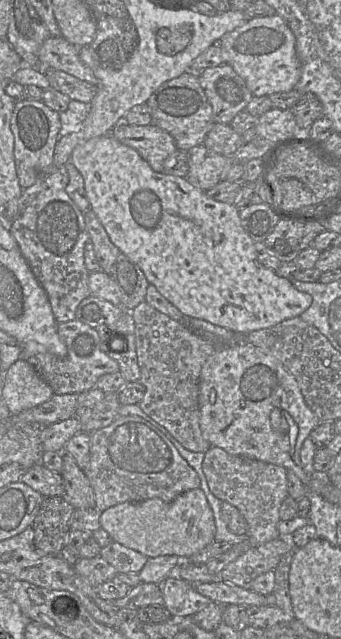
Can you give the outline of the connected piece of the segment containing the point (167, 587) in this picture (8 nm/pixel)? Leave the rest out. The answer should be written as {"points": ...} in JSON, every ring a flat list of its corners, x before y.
{"points":[[172,575,161,584,163,605,172,614,172,620,193,616,206,607,211,600,198,593,192,584]]}

